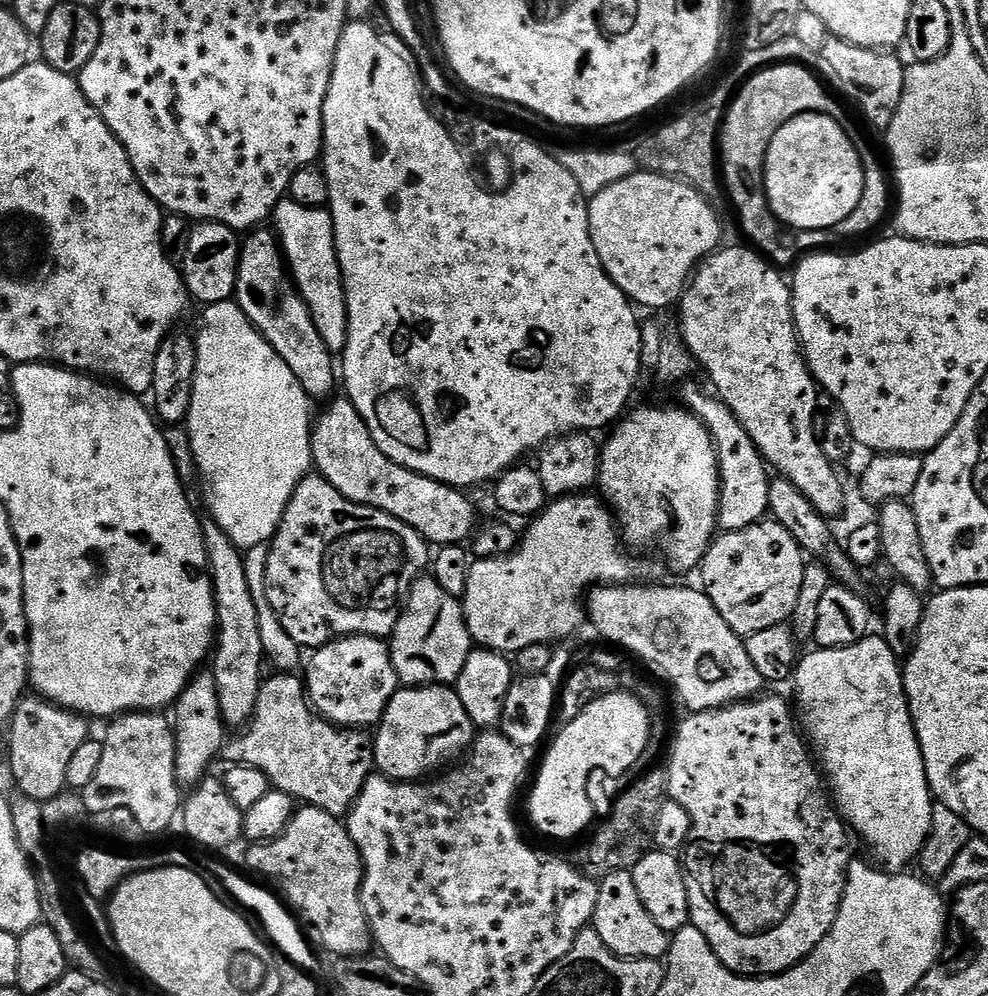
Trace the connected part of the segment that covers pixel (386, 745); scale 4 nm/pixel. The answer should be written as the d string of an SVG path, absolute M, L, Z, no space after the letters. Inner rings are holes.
M443 684L397 687L394 698L390 698L384 717L381 718L375 732L375 767L390 780L409 782L420 782L431 777L435 773L432 771L442 767L451 756L459 757L465 750L471 749L474 739L474 725L470 714L466 714L466 706L462 706L462 698L458 698L455 687Z

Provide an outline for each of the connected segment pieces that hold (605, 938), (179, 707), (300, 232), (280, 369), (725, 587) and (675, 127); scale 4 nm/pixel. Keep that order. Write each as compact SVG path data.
M631 871L610 872L598 884L598 902L590 927L602 938L602 942L616 956L626 958L646 958L663 961L670 947L670 936L650 918L646 906L642 906L642 897L638 895L638 886L634 886Z
M204 670L192 680L174 705L176 729L176 777L185 789L191 790L209 775L212 759L221 755L226 743L226 725L218 704L218 690L211 671Z
M290 198L278 202L274 213L274 231L288 266L289 273L299 290L301 298L312 311L314 326L334 354L343 353L348 337L348 311L344 279L340 273L340 263L334 242L332 214L324 208L302 206Z
M223 300L209 304L203 309L204 321L200 333L195 333L196 369L192 401L188 411L186 427L194 450L196 471L199 479L204 479L204 492L208 495L208 508L211 519L234 542L234 546L244 552L246 582L250 582L250 594L254 594L254 606L258 606L258 630L262 634L262 650L267 663L273 669L288 674L300 664L302 649L286 634L270 598L266 598L266 562L268 543L276 535L278 526L286 514L286 506L294 490L313 471L312 429L314 412L308 409L310 397L302 390L302 382L294 378L290 366L266 342L266 338L246 318L239 304Z
M765 518L759 524L746 530L725 532L717 535L708 545L708 553L698 569L704 579L702 591L714 602L718 614L726 618L726 626L738 635L747 638L758 630L770 630L770 626L785 623L791 617L794 606L798 606L798 590L802 590L802 574L806 563L806 553L794 542L790 530L777 520Z
M795 34L768 44L764 48L749 47L747 51L748 53L733 66L732 73L693 112L688 112L685 116L662 125L653 136L648 136L641 142L640 149L635 149L634 155L637 165L643 171L657 172L660 176L675 176L676 179L692 185L705 196L716 198L716 195L721 195L722 192L722 184L718 179L718 137L725 111L734 95L734 89L743 84L748 77L769 66L795 62L816 70L822 64L819 52L810 50L804 43L798 42Z

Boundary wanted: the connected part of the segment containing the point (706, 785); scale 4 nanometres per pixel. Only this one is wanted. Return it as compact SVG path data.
M761 695L749 698L738 704L725 704L722 708L711 708L709 712L694 712L685 715L685 720L676 728L676 737L671 737L672 757L668 760L666 775L668 778L668 796L678 802L692 819L692 829L688 843L682 852L684 881L688 891L688 910L690 923L710 942L714 954L732 972L740 976L778 976L790 970L795 964L803 962L830 934L838 918L840 903L844 897L844 887L848 884L848 866L854 859L854 853L848 849L849 829L842 819L829 789L825 777L798 727L794 708L780 696Z

